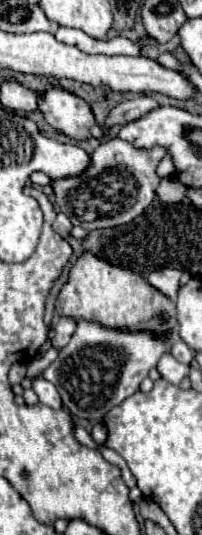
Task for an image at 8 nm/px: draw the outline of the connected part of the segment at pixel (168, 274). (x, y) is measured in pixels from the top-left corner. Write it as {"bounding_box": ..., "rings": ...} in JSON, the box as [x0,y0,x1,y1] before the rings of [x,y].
{"bounding_box":[146,268,182,300],"rings":[[[162,268],[162,270],[156,270],[152,274],[148,274],[146,282],[150,286],[154,286],[158,292],[162,292],[164,296],[168,296],[170,300],[176,300],[176,294],[178,294],[178,282],[180,282],[180,276],[182,272],[180,270],[174,270],[174,268]]]}

